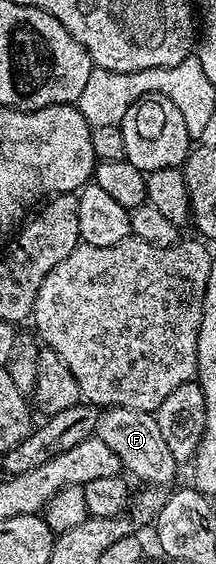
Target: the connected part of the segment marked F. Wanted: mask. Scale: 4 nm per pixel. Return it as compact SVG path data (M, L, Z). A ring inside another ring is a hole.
M110 407L102 410L97 416L96 438L108 445L119 457L122 468L130 471L141 485L153 489L165 489L165 486L176 477L179 464L171 457L171 449L163 442L163 433L159 433L156 414L152 411Z

